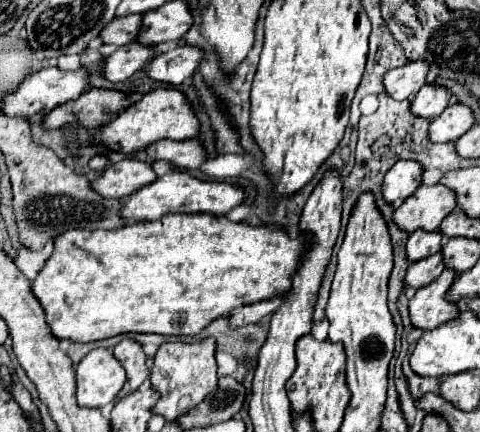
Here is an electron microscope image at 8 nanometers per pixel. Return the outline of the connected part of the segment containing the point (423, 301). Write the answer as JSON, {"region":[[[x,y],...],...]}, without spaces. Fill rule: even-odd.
{"region":[[[444,269],[436,281],[432,281],[430,285],[426,285],[424,289],[418,289],[414,293],[414,297],[408,303],[410,321],[414,327],[428,331],[428,329],[436,329],[438,325],[456,317],[458,307],[454,303],[446,301],[446,297],[444,297],[446,291],[450,289],[454,277],[456,277],[454,271]]]}

